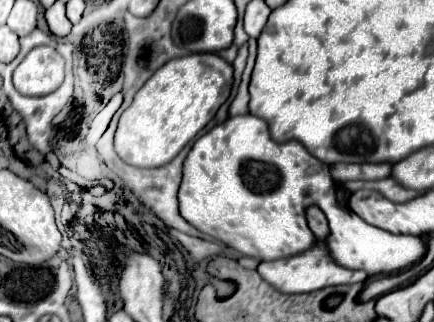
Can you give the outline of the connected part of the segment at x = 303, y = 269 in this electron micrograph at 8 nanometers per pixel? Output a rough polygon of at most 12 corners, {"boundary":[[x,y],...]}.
{"boundary":[[307,210],[315,246],[259,264],[259,274],[285,294],[367,280],[339,266],[325,238],[327,218]]}

